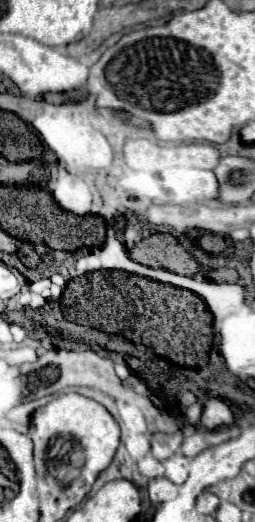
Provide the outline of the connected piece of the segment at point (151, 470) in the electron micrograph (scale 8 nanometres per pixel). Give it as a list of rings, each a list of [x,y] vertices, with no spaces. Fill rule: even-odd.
[[[147,456],[143,460],[139,460],[139,470],[147,476],[147,478],[157,478],[157,476],[163,476],[165,468],[159,460],[155,460],[153,456]]]

